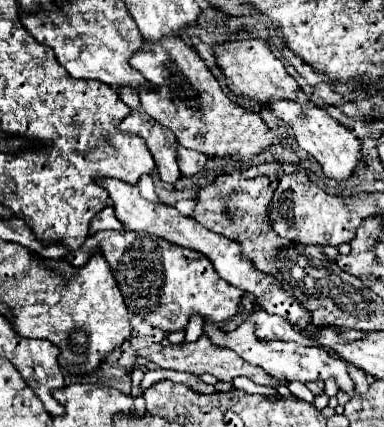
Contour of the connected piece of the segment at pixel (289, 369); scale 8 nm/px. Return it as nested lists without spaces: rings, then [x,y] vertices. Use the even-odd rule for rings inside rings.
[[[210,322],[204,324],[204,334],[210,338],[210,342],[214,346],[234,350],[240,358],[244,358],[246,362],[250,362],[254,366],[260,366],[264,372],[268,372],[270,376],[274,376],[278,380],[288,380],[288,382],[298,380],[298,382],[306,384],[306,382],[314,382],[314,380],[334,378],[338,382],[340,390],[344,390],[348,394],[356,394],[354,382],[350,380],[350,376],[346,372],[344,360],[332,358],[324,348],[306,348],[306,346],[300,346],[296,342],[266,342],[266,340],[260,340],[254,332],[256,332],[254,322],[242,322],[232,332],[222,332],[216,324],[210,324]]]

